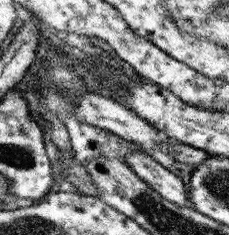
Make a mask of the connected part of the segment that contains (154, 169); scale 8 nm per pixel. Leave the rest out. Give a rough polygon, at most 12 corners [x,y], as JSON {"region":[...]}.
{"region":[[146,151],[127,156],[138,176],[179,207],[193,207],[183,172]]}

